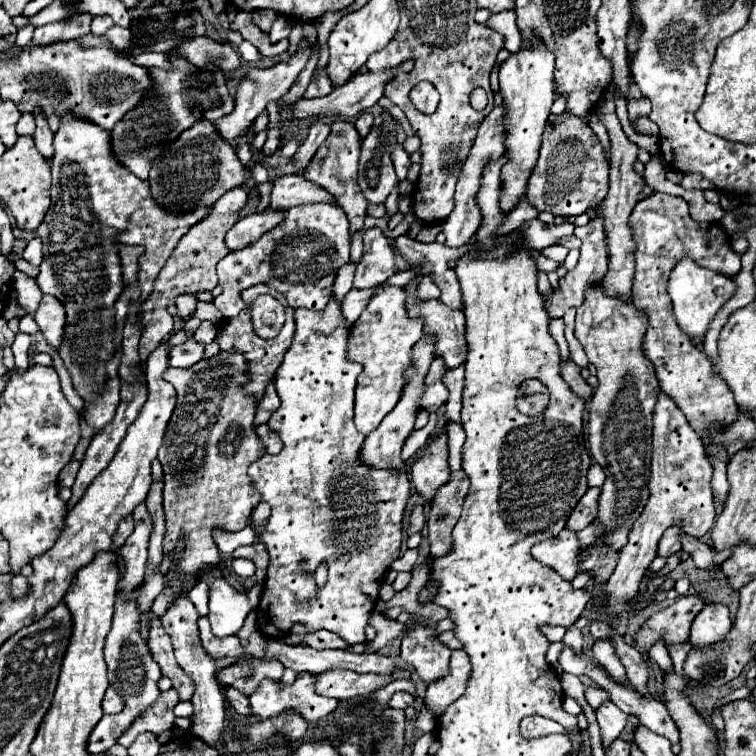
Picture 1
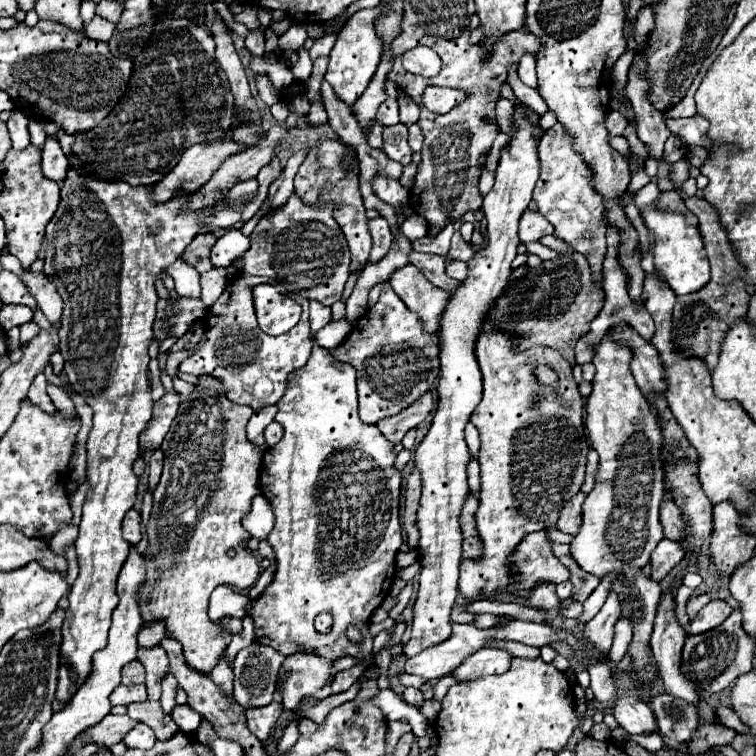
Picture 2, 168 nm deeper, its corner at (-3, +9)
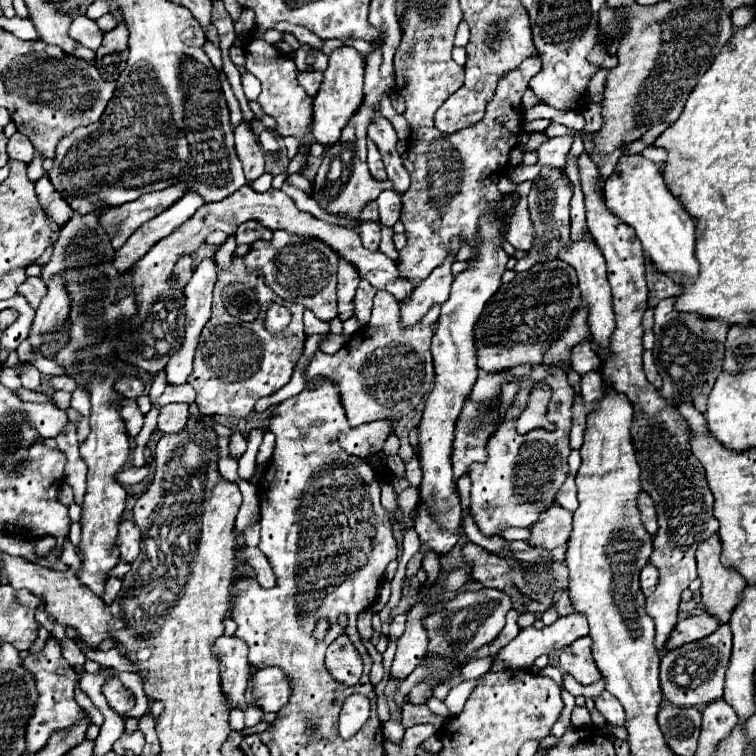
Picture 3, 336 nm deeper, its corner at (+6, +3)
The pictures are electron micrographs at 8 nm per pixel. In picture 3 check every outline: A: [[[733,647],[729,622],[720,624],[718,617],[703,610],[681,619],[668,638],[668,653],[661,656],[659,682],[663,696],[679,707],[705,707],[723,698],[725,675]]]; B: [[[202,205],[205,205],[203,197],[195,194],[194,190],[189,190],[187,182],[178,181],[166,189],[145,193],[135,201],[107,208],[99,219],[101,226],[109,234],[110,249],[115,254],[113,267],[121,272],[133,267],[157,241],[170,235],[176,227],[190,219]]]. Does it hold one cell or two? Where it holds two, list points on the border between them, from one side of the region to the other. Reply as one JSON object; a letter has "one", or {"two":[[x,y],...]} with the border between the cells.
{"A":{"two":[[720,626],[701,638],[685,642],[669,650]]},"B":{"two":[[188,189],[170,206],[144,222],[114,251]]}}

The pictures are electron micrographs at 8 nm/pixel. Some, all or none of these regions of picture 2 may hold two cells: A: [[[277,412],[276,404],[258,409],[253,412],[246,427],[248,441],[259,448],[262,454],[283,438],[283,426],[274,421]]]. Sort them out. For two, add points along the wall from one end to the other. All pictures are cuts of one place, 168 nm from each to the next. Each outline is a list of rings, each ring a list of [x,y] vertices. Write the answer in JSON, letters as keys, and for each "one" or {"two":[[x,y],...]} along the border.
{"A":{"two":[[273,419],[263,431],[268,447]]}}

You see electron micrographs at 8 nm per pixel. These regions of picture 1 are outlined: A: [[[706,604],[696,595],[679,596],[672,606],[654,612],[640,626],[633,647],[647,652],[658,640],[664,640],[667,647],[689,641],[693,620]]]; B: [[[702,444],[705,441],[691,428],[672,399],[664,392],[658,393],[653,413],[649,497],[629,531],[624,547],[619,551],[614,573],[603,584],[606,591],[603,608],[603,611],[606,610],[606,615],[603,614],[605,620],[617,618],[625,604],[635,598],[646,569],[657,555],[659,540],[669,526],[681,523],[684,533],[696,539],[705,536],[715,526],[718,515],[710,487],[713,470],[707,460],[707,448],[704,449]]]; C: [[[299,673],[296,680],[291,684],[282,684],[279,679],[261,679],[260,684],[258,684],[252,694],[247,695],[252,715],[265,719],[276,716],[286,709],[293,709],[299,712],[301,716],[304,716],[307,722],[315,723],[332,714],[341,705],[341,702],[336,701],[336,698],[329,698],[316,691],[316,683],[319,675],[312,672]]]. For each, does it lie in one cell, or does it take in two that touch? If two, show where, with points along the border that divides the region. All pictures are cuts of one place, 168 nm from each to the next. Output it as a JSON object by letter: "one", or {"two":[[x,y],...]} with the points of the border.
{"A":"one","B":"one","C":"one"}

